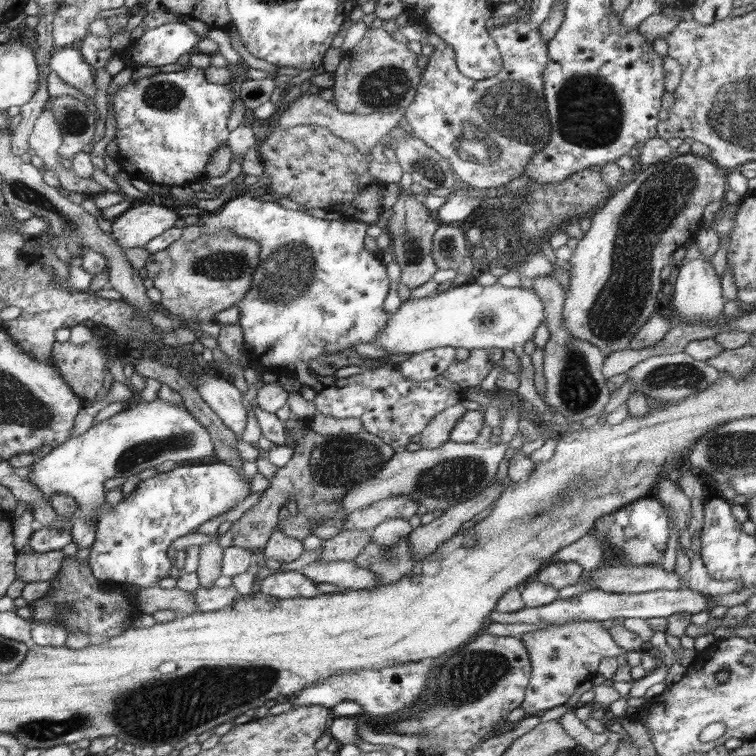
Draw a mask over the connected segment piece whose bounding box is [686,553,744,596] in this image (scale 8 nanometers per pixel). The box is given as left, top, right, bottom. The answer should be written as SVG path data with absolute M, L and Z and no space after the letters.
M700 554L692 556L692 562L688 571L687 586L704 595L718 596L718 594L730 594L742 590L742 579L716 580L712 578L704 566Z

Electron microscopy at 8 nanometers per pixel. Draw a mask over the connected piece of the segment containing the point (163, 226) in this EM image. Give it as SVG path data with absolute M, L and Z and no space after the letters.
M157 200L153 204L142 203L138 206L130 207L123 212L116 220L112 221L110 237L118 243L120 248L140 248L152 242L156 237L176 226L176 220L182 218L178 216L170 203L163 203Z

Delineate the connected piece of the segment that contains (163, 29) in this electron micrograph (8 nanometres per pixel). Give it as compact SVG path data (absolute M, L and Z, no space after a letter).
M182 21L162 24L144 31L139 39L116 51L116 57L123 61L125 67L133 69L174 64L178 62L178 56L186 52L192 54L198 35Z

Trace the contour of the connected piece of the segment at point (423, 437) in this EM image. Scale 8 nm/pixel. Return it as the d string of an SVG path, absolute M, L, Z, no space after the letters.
M460 402L455 406L446 408L435 419L432 419L432 422L424 427L424 431L420 432L419 444L422 445L422 449L438 448L438 446L450 441L452 430L466 412L466 408Z

